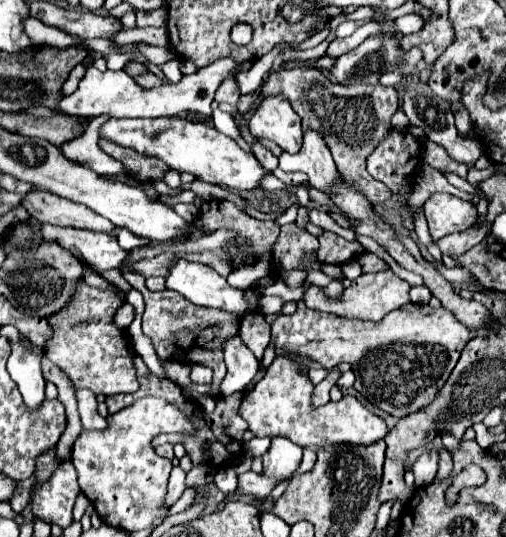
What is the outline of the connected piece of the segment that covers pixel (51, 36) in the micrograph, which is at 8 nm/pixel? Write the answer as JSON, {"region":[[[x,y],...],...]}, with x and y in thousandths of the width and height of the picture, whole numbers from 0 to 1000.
{"region":[[[73,34],[53,37],[49,45],[53,52],[53,67],[61,67],[73,82],[81,86],[117,86],[117,89],[136,89],[136,86],[160,86],[144,67],[136,67],[132,60],[105,52],[105,48],[89,48],[85,41],[77,41]]]}

